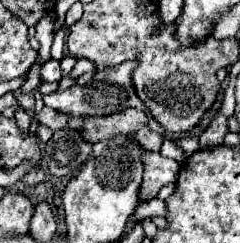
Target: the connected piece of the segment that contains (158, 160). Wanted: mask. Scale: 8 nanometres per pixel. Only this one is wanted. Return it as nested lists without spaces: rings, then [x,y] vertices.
[[[142,150],[142,158],[144,158],[144,180],[138,202],[148,202],[158,194],[162,186],[176,182],[180,164],[170,158],[164,158],[158,152],[148,152],[148,150]]]

